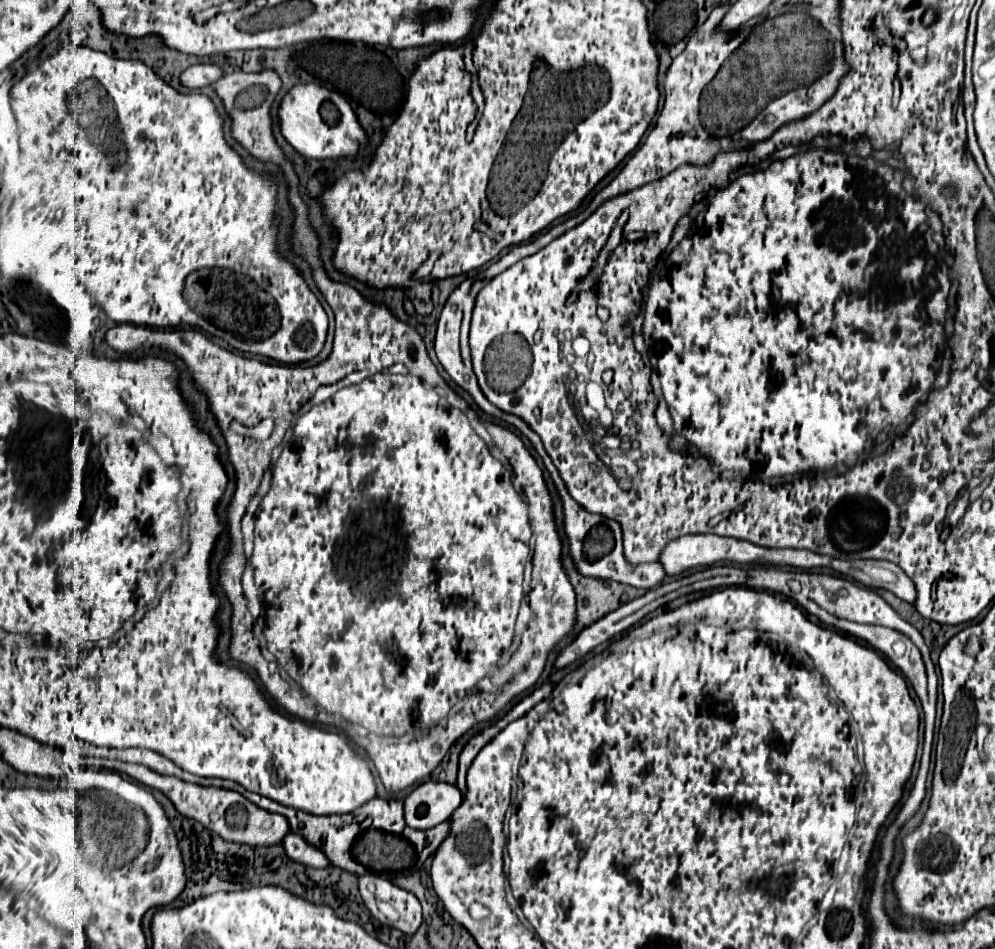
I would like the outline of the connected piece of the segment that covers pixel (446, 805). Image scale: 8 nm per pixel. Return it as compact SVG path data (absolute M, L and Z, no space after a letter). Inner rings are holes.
M424 782L404 798L404 820L416 830L428 830L452 814L462 802L462 792L454 784Z

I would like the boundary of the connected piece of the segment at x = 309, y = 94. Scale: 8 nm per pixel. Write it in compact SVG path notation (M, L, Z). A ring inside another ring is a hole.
M310 82L296 84L288 90L288 94L284 94L284 98L280 100L280 106L278 106L278 126L280 126L280 134L286 138L286 142L304 158L340 160L344 156L356 156L368 142L366 132L358 124L358 118L356 118L354 110L350 108L348 100L338 92L332 92L324 86L310 84ZM324 100L332 100L340 112L340 120L334 126L328 126L320 116L320 104Z

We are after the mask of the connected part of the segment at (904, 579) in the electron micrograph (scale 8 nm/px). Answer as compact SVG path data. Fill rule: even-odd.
M830 560L830 568L838 574L846 574L868 588L884 588L894 592L900 600L914 604L916 588L904 570L886 560Z

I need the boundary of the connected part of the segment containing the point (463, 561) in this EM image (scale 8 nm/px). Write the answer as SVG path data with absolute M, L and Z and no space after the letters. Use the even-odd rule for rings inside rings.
M292 206L292 214L294 214L294 220L292 220L292 234L290 234L290 236L292 236L292 252L294 252L294 254L298 254L298 256L302 256L302 258L304 258L304 260L306 260L306 262L308 262L308 266L310 266L310 270L312 270L312 278L314 278L314 284L316 284L316 286L318 286L318 290L320 290L320 292L322 292L322 296L324 296L324 300L326 300L326 302L328 302L328 304L330 304L330 308L332 308L332 310L334 310L334 318L336 318L336 336L334 336L334 348L332 348L332 354L336 354L336 356L338 356L338 354L356 354L356 358L348 358L348 362L332 362L332 354L330 354L330 358L328 358L328 360L324 360L324 386L321 386L321 387L320 387L320 388L318 388L318 390L317 390L317 391L316 391L316 394L315 394L315 395L314 395L314 397L313 397L313 398L312 398L312 399L311 399L311 400L310 400L310 401L307 401L307 402L306 402L306 403L304 403L304 394L308 394L308 390L304 390L304 386L296 386L296 374L300 374L300 382L304 382L304 370L288 370L288 366L280 366L280 364L264 364L264 362L260 362L260 360L256 360L256 358L246 358L246 356L240 356L240 354L238 354L238 353L236 353L236 352L233 352L233 351L229 351L229 350L226 350L226 349L224 349L224 348L220 348L220 346L218 346L218 344L214 344L214 342L212 342L212 340L208 340L208 338L206 338L206 336L204 336L204 334L202 334L202 332L198 332L198 330L150 330L150 328L140 328L140 326L124 326L124 324L120 324L120 326L114 326L114 328L110 328L110 330L108 330L108 334L106 334L106 342L108 342L108 344L110 344L110 346L112 346L112 348L114 348L114 350L116 350L116 352L120 352L120 354L134 354L134 352L138 352L138 350L142 350L142 348L154 348L154 346L156 346L156 348L166 348L166 350L170 350L170 352L174 352L174 354L178 354L178 356L180 356L180 358L182 358L182 360L184 360L184 362L186 362L186 364L188 364L188 368L190 368L190 370L192 370L192 376L194 376L194 380L196 380L196 382L198 382L198 384L200 384L200 388L202 388L202 390L204 390L204 392L206 392L206 396L208 396L208 398L210 398L210 402L212 402L212 412L214 412L214 416L216 416L216 418L218 418L218 424L220 424L220 428L222 428L222 432L224 432L224 438L226 438L226 442L228 442L228 448L230 448L230 460L232 460L232 464L234 464L234 468L236 468L236 478L238 478L238 482L236 482L236 484L238 484L238 486L236 486L236 492L234 492L234 498L232 498L232 504L230 504L230 508L228 508L228 524L230 524L230 538L232 538L232 548L230 548L230 556L226 556L226 558L224 558L224 562L222 562L222 568L220 568L220 584L222 584L222 588L224 588L224 590L226 590L226 594L228 594L228 600L230 600L230 602L232 602L232 644L230 644L230 656L232 656L232 658L234 658L234 660L236 660L236 662L238 662L238 664L248 664L248 666L252 666L252 668L256 668L256 672L258 672L258 676L260 676L260 678L262 678L262 684L264 684L264 686L266 686L266 690L268 690L268 694L270 694L270 696L272 696L272 698L274 698L274 700L276 700L276 702L280 702L280 704L282 704L282 706L284 706L284 708L286 708L286 710L288 710L288 712L290 712L290 714L294 714L294 716L298 716L298 718L302 718L302 720L306 720L306 722L322 722L322 723L323 723L323 724L327 724L327 725L330 725L330 726L333 726L333 727L335 727L335 728L338 728L338 729L339 729L339 730L342 730L342 731L343 731L343 733L344 733L344 734L345 734L345 735L346 735L346 736L347 736L347 737L348 737L348 738L349 738L349 739L350 739L350 740L351 740L351 741L352 741L352 742L354 742L354 744L358 744L358 746L360 746L360 748L362 748L362 750L366 750L366 752L368 752L368 756L370 756L370 758L372 758L372 762L374 762L374 766L376 766L376 770L378 770L378 774L380 774L380 780L382 780L382 782L384 782L384 786L386 786L386 790L390 790L390 792L400 792L400 790L404 790L404 788L408 788L408 786L412 786L412 784L414 784L414 782L418 782L418 781L421 781L421 780L422 780L422 779L423 779L423 778L424 778L424 776L426 776L426 774L430 774L430 772L432 772L432 770L434 770L434 768L436 768L436 767L437 767L437 766L438 766L438 765L439 765L439 764L440 764L440 763L441 763L441 761L442 761L442 758L444 758L444 755L445 755L445 754L446 754L446 752L448 752L448 750L450 750L450 746L452 746L452 744L454 744L454 742L456 742L456 740L458 740L458 738L460 738L460 736L462 736L462 734L464 734L464 732L466 732L466 730L468 730L468 728L472 728L472 726L474 726L474 724L478 724L478 722L482 722L482 720L488 720L488 718L492 718L492 716L494 716L494 714L496 714L496 712L498 712L498 710L500 710L500 708L504 708L504 706L506 706L506 704L508 704L508 702L510 702L510 700L512 700L512 698L514 698L514 696L518 696L518 694L522 694L522 692L526 692L526 690L530 690L530 688L532 688L532 686L534 686L534 684L536 684L536 680L538 680L538 678L540 678L540 674L542 674L542 670L544 670L544 664L546 664L546 658L548 658L548 652L550 652L550 650L552 650L552 648L554 648L554 644L556 644L556 642L560 642L560 640L562 640L562 638L564 638L564 636L566 636L566 634L568 634L568 632L570 632L570 630L572 630L572 626L574 626L574 622L576 622L576 596L574 596L574 588L572 588L572 584L570 584L570 580L568 580L568 576L566 576L566 574L564 574L564 568L562 568L562 562L560 562L560 550L562 550L562 542L560 542L560 536L558 536L558 532L556 532L556 524L554 524L554 516L552 516L552 498L550 498L550 494L548 494L548 488L546 488L546 484L544 484L544 478L542 478L542 470L540 470L540 468L538 468L538 464L536 464L536 460L534 460L534 458L532 458L532 456L530 456L530 452L528 452L528 450L526 450L526 448L524 448L524 444L522 444L522 440L520 440L520 438L518 438L518 436L512 436L512 434L514 434L514 432L508 432L508 430L506 430L506 428L502 428L502 426L494 426L494 424L492 424L492 426L485 426L485 422L488 422L488 421L484 421L484 420L482 420L482 419L480 419L480 418L479 418L479 417L478 417L478 416L477 416L477 413L476 413L476 412L472 412L472 410L470 410L470 406L468 406L468 404L466 404L466 402L464 402L464 400L462 400L462 398L460 398L460 396L458 396L458 394L456 394L456 392L454 392L454 390L452 390L452 388L448 388L448 384L446 384L446 382L444 382L444 380L442 380L442 376L440 376L440 374L438 374L438 370L436 370L436 366L434 366L434 364L432 364L432 360L430 360L430 358L428 358L428 352L426 352L426 346L424 346L424 342L422 342L422 338L420 338L420 334L418 334L418 332L416 332L416 330L414 330L414 328L412 328L412 326L408 326L408 324L404 324L404 322L400 322L400 320L398 320L398 318L394 318L394 316L392 316L392 314L390 314L390 310L388 310L388 308L386 308L386 306L384 306L384 304L382 304L382 306L378 306L378 304L372 304L372 302L368 302L368 300L366 300L366 298L364 298L364 296L360 296L360 294L358 294L358 292L356 292L356 290L354 290L354 288L352 288L352 286L348 286L348 284L340 284L340 282L332 282L332 280L330 280L330 278L328 278L328 276L326 276L326 272L324 272L324 270L322 270L322 262L320 262L320 258L318 258L318 236L316 236L316 232L314 232L314 230L312 230L312 228L310 228L310 224L308 224L308 218L306 218L306 214L308 214L308 208L306 208L306 206ZM398 362L400 362L400 364L404 364L404 366L406 366L406 368L408 368L408 372L410 372L410 374L416 374L416 376L418 376L418 378L416 378L416 376L410 376L410 374L406 374L406 376L394 376L394 374L374 374L374 376L370 376L370 375L371 375L371 374L372 374L372 372L371 372L371 371L370 371L370 370L378 370L378 372L388 372L388 368L390 368L390 366L392 366L392 364L398 364ZM288 406L302 406L302 407L301 407L301 409L300 409L300 411L299 411L299 412L298 412L298 415L297 415L297 416L300 416L300 415L302 415L302 414L304 414L304 413L306 413L306 412L308 412L308 411L309 411L309 410L310 410L310 409L311 409L311 408L312 408L312 410L310 410L310 412L308 412L308 414L306 414L306 416L302 416L302 418L300 418L300 422L298 422L298 452L294 452L294 454L296 454L296 456L288 456L288 458L286 458L286 456L282 456L282 458L280 458L280 460L278 460L278 464L276 464L276 466L274 466L274 474L272 474L272 471L270 471L270 472L268 472L268 473L267 473L267 476L264 476L264 474L266 474L266 470L268 470L268 466L270 466L270 454L272 454L272 446L276 446L276 436L272 436L272 438L270 438L270 440L266 440L266 442L258 442L258 440L254 440L254 438L248 438L248 436L244 436L244 428L250 428L250 426L258 426L258 424L260 424L260 422L262 422L262 420L264 420L264 418L270 418L270 416L276 416L276 424L278 424L278 426L288 426L288 422L290 422L290 416L292 416L292 412L294 412L294 410L288 410ZM476 433L477 433L477 434L478 434L478 435L479 435L479 436L480 436L480 437L481 437L481 438L482 438L482 439L483 439L483 440L484 440L484 441L485 441L485 443L486 443L486 444L490 444L490 443L492 443L492 446L496 446L496 448L498 448L498 450L500 450L500 452L504 452L504 456L506 456L506 458L508 458L508 462L510 462L510 466L512 466L512 472L514 472L514 476L516 476L516 478L518 478L518 481L520 481L520 482L522 482L522 490L524 490L524 494L526 494L526 496L528 496L528 506L526 506L526 502L524 502L524 500L522 500L522 498L520 498L520 496L518 496L518 494L516 494L516 492L514 492L514 488L512 488L512 472L510 472L510 470L508 470L508 468L506 468L506 466L502 466L502 464L500 464L500 462L498 462L498 460L496 460L496 458L492 458L492 454L490 454L490 448L488 448L488 446L486 446L486 444L484 444L484 442L482 442L482 440L480 440L480 438L478 438L478 436L476 436ZM532 534L534 534L534 536L536 536L536 544L534 544L534 556L532 556L532 563L531 563L531 557L529 557L529 558L528 558L528 552L530 552L530 548L528 548L528 540L530 540L530 536L532 536ZM251 555L252 555L252 566L254 566L254 579L253 579L253 568L252 568L252 566L251 566L251 564L250 564L250 563L249 563L249 562L248 562L248 563L247 563L247 561L248 561L248 560L247 560L247 558L249 558L249 557L250 557L250 556L251 556ZM522 572L524 572L524 578L526 578L526 576L528 576L528 578L530 578L530 580L528 580L528 586L530 586L530 588L532 588L532 590L530 590L530 594L528 594L528 593L529 593L529 592L522 592ZM524 593L525 593L525 595L527 595L527 594L528 594L528 596L526 596L526 600L528 600L528 602L530 602L530 608L532 608L532 612L534 612L534 618L532 618L532 620L530 620L530 624L528 624L528 628L526 628L526 630L524 630L524 632L520 632L520 634L516 634L516 628L515 628L515 635L514 635L514 624L516 624L516 616L518 616L518 606L520 606L520 600L522 600L522 598L524 598ZM262 600L264 600L264 612L266 612L266 614L264 614L264 620L266 620L266 628L264 628L264 636L266 636L266 640L268 640L268 650L270 650L270 652L272 652L272 654L274 654L274 657L275 657L275 659L276 659L276 660L266 660L266 658L264 658L264 656L262 656L262 652L260 652L260 644L258 644L258 640L256 640L256 636L254 636L254 630L252 630L252 628L254 628L254 620L252 620L252 616L253 616L253 618L254 618L254 619L257 619L257 618L258 618L258 617L259 617L259 616L260 616L260 615L261 615L261 614L262 614L262 610L263 610L263 601L262 601ZM474 644L476 644L476 646L478 646L478 652L470 652L470 648L472 648L472 646L474 646ZM278 665L279 665L279 666L280 666L280 667L281 667L281 669L282 669L282 670L286 670L286 673L287 673L287 674L288 674L288 677L289 677L289 679L288 679L288 678L287 678L287 680L289 680L289 681L292 681L292 682L286 682L286 681L287 681L287 680L284 680L284 678L282 678L282 676L280 676L280 670L278 670ZM484 676L492 676L492 677L491 677L491 682L492 682L492 684L494 684L494 686L496 686L496 690L494 690L494 692L482 692L482 690L478 690L478 692L474 692L474 694L472 694L472 696L468 696L468 698L466 698L466 704L464 704L464 708L462 708L462 710L460 710L460 712L458 712L458 714L454 714L454 716L450 716L450 718L446 718L446 716L448 716L448 712L450 712L450 708L452 708L452 706L454 706L454 704L456 704L456 702L458 702L458 700L462 700L462 698L464 698L464 696L466 696L466 694L470 694L470 692L472 692L472 690L474 690L474 686L476 686L476 684L478 684L478 682L480 682L480 680L482 680L482 678L484 678ZM408 722L412 722L412 726L416 726L416 722L418 722L418 728L414 728L414 730L412 730L412 732L406 732L406 728L408 728L408 727L406 727L406 726L408 726Z

